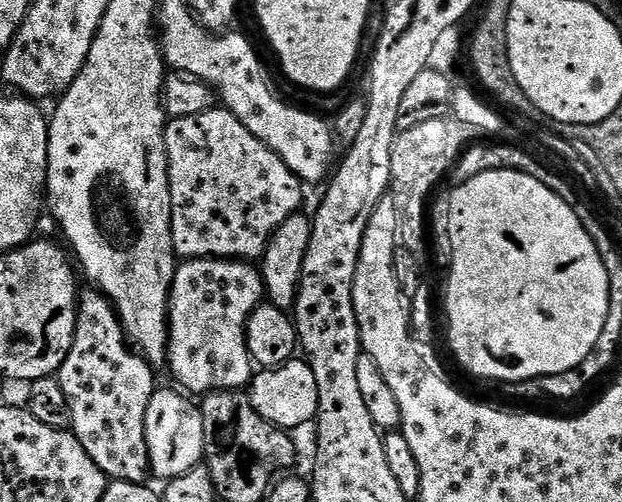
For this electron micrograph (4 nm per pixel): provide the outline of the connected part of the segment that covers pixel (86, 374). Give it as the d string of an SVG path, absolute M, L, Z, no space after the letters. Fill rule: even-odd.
M90 288L78 290L79 314L75 324L73 347L57 374L61 391L65 391L65 399L69 399L70 432L75 434L81 447L85 447L89 459L93 459L93 463L97 463L97 467L101 467L103 474L112 482L128 481L141 485L148 480L146 477L152 472L146 443L146 412L149 401L157 390L156 370L142 353L129 344L129 338L111 298L98 288Z

